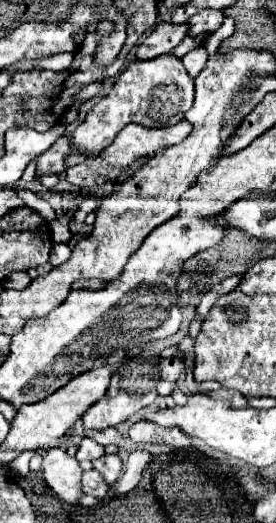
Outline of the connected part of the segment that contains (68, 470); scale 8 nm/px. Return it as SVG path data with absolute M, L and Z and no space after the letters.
M51 449L43 457L43 477L53 493L69 505L77 505L81 491L81 467L79 461L67 457L63 449Z

